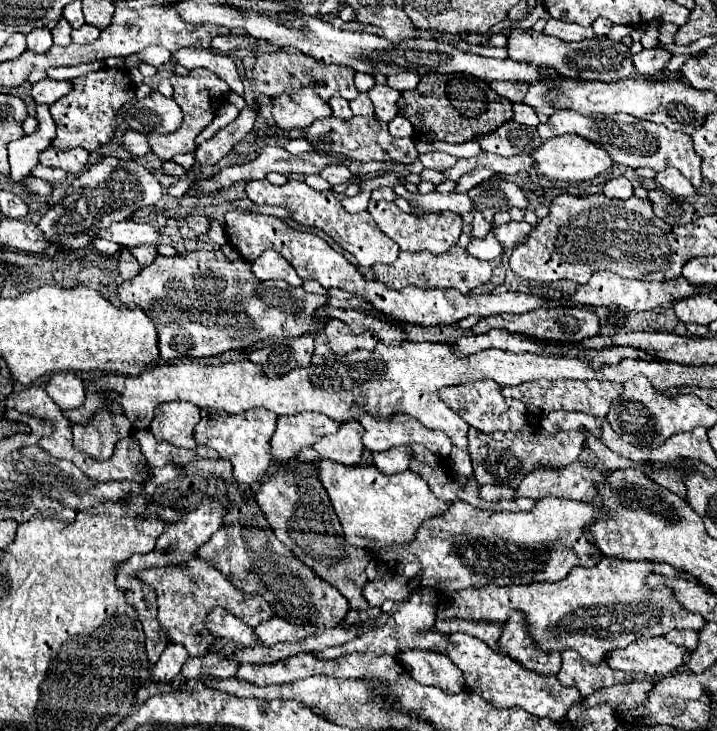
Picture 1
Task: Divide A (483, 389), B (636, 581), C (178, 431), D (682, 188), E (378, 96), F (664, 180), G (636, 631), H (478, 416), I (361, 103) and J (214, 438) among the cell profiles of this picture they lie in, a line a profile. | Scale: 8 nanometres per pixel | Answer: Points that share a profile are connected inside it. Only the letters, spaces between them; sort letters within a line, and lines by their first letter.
A H
B G
C
D F
E
I
J

